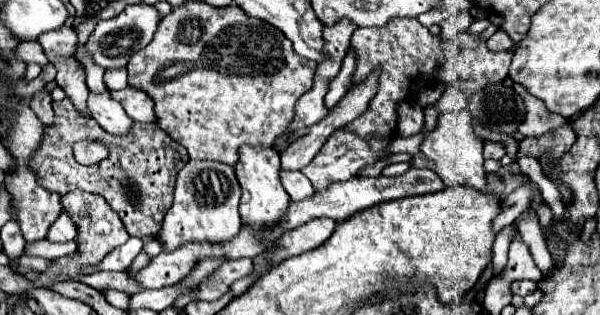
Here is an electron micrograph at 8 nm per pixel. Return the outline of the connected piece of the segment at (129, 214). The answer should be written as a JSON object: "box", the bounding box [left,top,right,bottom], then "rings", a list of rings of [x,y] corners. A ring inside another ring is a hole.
{"box":[30,98,188,236],"rings":[[[68,98],[52,102],[54,106],[54,124],[44,126],[44,136],[30,158],[30,168],[36,174],[36,182],[56,194],[68,194],[70,190],[86,190],[106,198],[112,210],[122,218],[124,228],[130,236],[156,236],[162,224],[166,210],[172,204],[174,182],[178,170],[188,162],[186,150],[168,138],[164,130],[158,130],[154,122],[134,126],[130,136],[112,136],[98,126],[96,120],[82,116]],[[76,140],[96,140],[108,148],[108,158],[82,166],[74,158],[72,146]]]}

